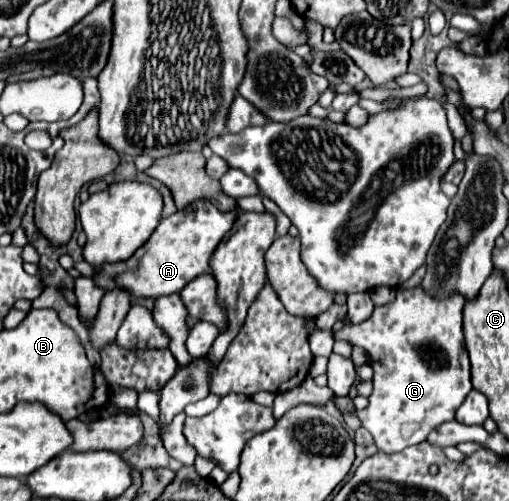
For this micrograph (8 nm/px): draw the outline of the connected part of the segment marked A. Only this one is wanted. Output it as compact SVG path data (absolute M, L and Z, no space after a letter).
M196 200L186 210L178 210L168 218L162 218L156 232L148 238L148 244L120 264L104 264L98 268L94 282L106 290L116 286L132 292L134 298L158 298L180 292L190 280L210 270L210 256L218 248L220 240L232 230L238 208L232 212L220 212L210 200Z

